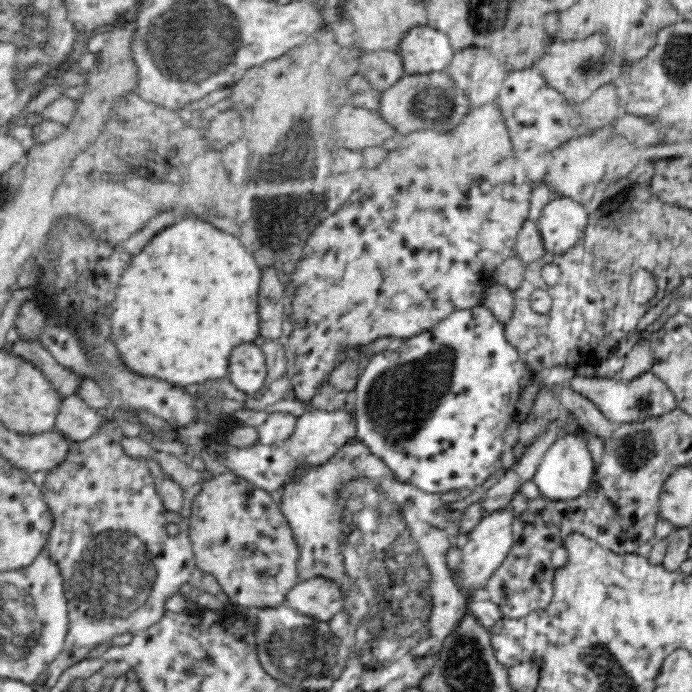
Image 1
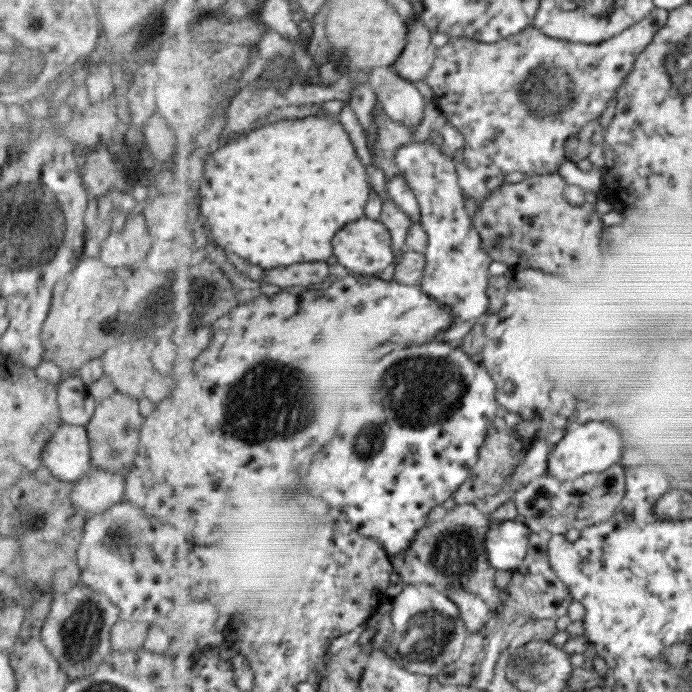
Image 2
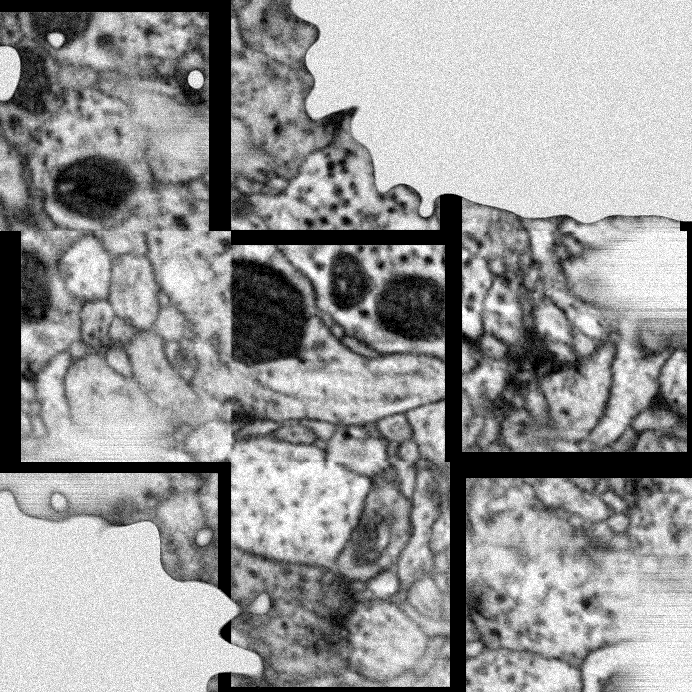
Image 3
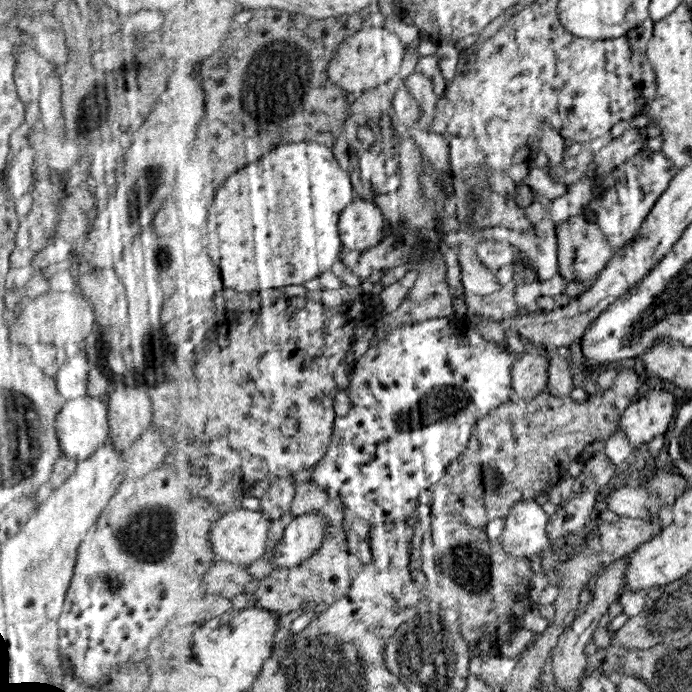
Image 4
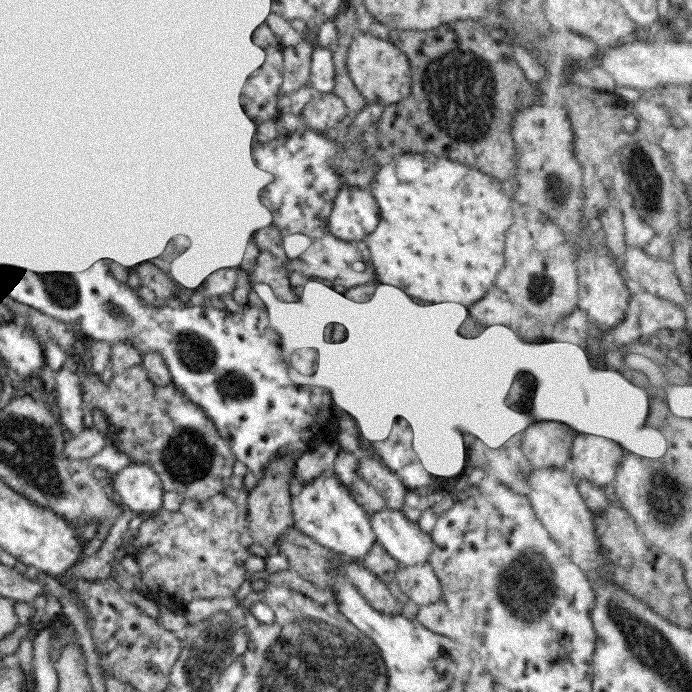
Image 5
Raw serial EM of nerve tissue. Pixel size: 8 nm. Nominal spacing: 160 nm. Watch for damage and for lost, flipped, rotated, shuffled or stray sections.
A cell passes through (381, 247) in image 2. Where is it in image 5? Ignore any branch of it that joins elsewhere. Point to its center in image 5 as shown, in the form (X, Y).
(354, 213)

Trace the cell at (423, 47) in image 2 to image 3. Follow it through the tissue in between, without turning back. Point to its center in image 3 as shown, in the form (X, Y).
(424, 596)

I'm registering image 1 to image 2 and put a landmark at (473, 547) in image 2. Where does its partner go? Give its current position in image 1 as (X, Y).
(559, 454)

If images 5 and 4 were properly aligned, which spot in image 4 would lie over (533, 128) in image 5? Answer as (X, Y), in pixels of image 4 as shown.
(195, 101)

